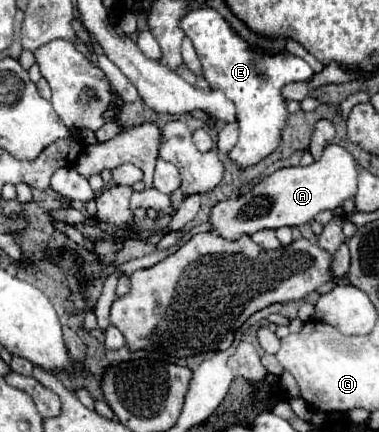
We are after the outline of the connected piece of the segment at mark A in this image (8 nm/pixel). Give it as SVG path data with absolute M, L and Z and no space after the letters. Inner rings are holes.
M326 145L318 161L308 167L286 167L274 171L262 179L250 193L240 195L232 201L220 201L210 213L210 223L216 233L226 239L238 239L240 235L252 235L260 229L278 229L284 225L304 225L314 219L316 213L330 209L334 211L346 199L356 195L358 161L340 145Z

